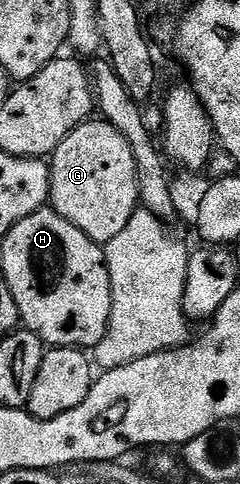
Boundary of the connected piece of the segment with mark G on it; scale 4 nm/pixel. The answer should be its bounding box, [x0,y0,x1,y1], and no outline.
[50,118,140,245]

